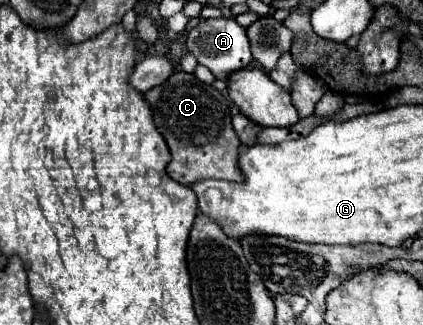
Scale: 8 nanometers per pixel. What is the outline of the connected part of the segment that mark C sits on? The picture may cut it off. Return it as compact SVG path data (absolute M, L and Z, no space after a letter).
M176 72L170 76L168 82L148 90L146 100L154 112L154 122L156 128L160 130L160 134L164 136L170 152L172 152L172 162L168 164L168 176L178 180L180 184L196 184L200 180L210 180L210 178L220 178L220 180L234 180L234 182L242 182L244 176L238 168L238 148L240 148L240 140L232 128L232 116L230 116L230 106L228 106L228 98L214 90L208 84L200 82L194 74L186 74L186 72Z

